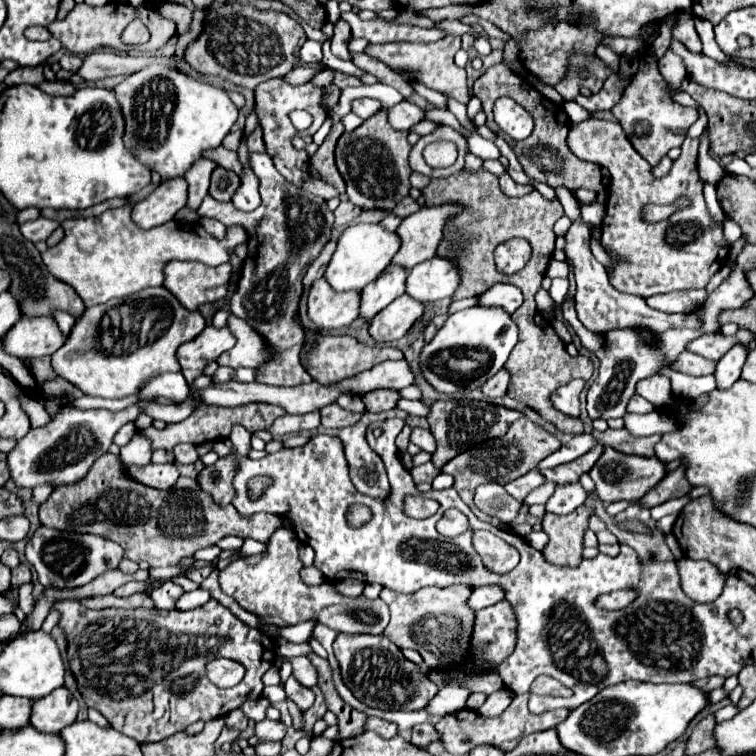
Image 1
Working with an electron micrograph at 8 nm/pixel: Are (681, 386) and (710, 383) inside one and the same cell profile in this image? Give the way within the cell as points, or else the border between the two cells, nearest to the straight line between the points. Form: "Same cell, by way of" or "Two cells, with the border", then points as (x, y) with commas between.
Same cell, by way of (695, 383)

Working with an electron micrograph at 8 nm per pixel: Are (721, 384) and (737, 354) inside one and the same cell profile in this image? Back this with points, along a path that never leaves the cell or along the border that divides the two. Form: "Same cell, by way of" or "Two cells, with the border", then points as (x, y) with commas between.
Same cell, by way of (724, 375), (735, 365)

